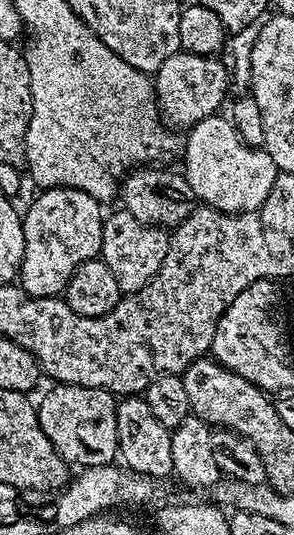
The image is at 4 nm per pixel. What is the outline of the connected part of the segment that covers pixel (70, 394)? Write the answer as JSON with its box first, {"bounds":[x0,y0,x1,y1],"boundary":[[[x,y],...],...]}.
{"bounds":[36,383,117,468],"boundary":[[[61,383],[55,384],[42,397],[42,402],[37,402],[36,412],[38,425],[46,438],[54,445],[54,450],[67,461],[67,464],[88,468],[94,466],[109,465],[117,456],[117,444],[113,440],[112,418],[114,397],[106,389],[84,387],[83,385]]]}

